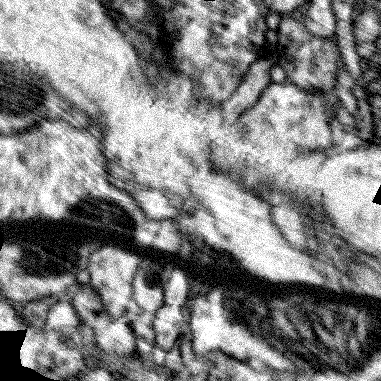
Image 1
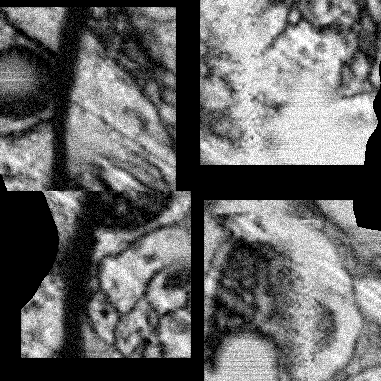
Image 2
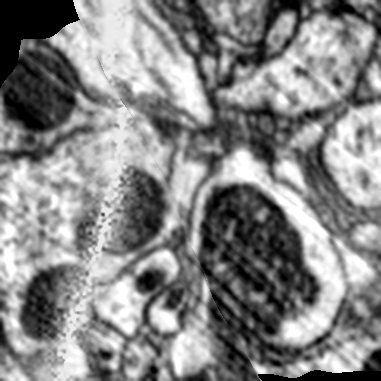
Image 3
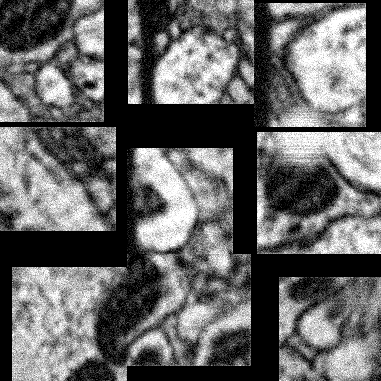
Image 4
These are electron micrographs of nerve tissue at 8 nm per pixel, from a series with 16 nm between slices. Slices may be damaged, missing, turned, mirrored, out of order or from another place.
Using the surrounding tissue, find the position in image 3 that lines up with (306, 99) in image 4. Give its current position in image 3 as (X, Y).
(344, 198)

